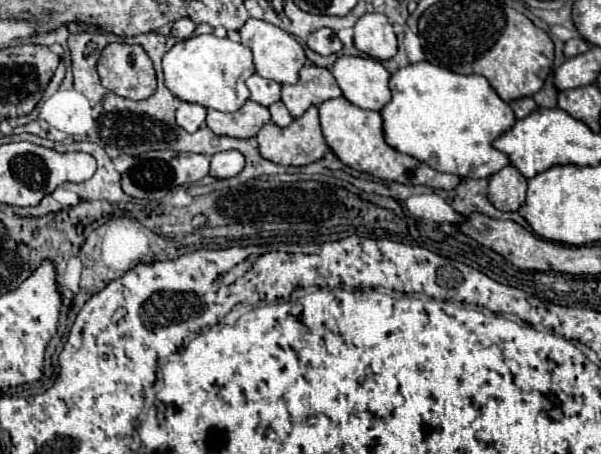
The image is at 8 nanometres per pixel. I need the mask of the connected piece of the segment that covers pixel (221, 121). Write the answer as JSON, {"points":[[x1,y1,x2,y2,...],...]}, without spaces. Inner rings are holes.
{"points":[[246,101,238,111,234,113,222,113,208,109,206,125,216,135,228,135,238,139,254,137,262,125,270,121,270,111,264,105,258,105,254,101]]}

